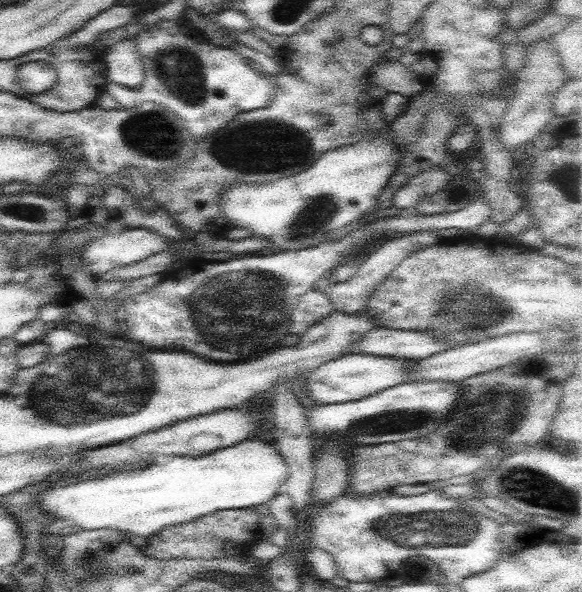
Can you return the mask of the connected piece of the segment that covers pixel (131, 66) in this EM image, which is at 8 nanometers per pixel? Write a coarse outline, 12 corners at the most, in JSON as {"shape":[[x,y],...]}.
{"shape":[[134,37],[104,53],[106,80],[138,89],[144,70]]}

